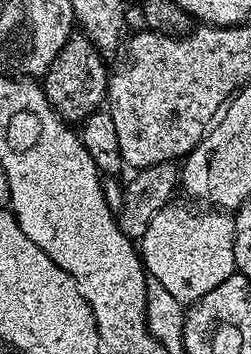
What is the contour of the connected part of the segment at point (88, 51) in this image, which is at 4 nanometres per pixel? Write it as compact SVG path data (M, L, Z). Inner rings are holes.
M73 33L66 45L58 49L58 57L54 57L50 69L42 77L42 86L44 96L64 122L78 125L105 102L110 67L104 64L104 59L101 51L83 33Z

